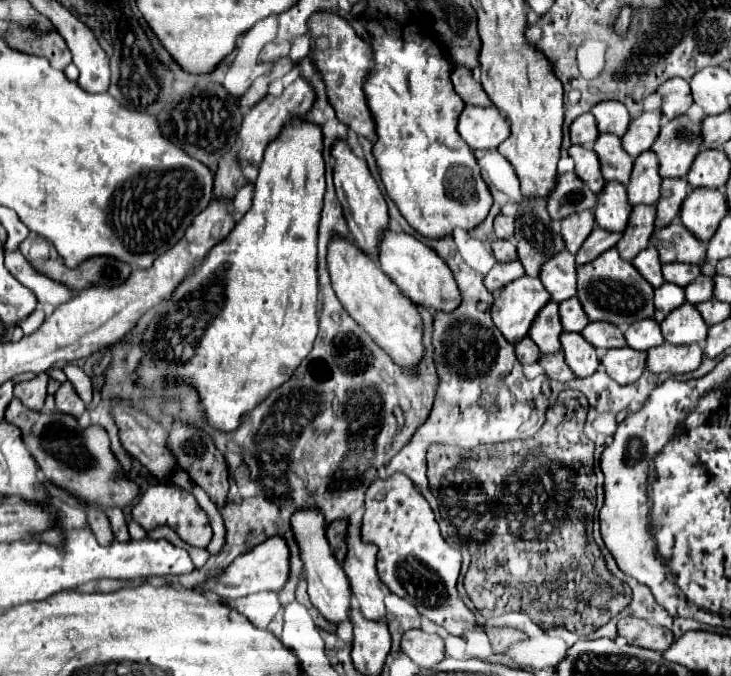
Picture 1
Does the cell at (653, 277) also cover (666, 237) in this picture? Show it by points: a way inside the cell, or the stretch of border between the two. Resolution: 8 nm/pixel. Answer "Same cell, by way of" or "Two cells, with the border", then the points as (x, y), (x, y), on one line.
Two cells, with the border (650, 245), (653, 245), (657, 249), (657, 252), (659, 253), (659, 260), (661, 261), (662, 265)

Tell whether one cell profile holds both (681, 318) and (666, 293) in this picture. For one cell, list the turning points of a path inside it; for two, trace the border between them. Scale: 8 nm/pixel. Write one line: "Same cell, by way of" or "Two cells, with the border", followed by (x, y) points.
Two cells, with the border (659, 323), (663, 322), (673, 310), (682, 306), (686, 301)

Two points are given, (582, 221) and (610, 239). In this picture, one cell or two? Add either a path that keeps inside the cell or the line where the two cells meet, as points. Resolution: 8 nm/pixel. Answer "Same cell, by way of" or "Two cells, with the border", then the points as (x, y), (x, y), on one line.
Two cells, with the border (575, 255), (581, 249), (583, 242), (585, 242), (587, 236), (591, 234), (591, 230), (593, 230), (593, 228), (596, 225)

